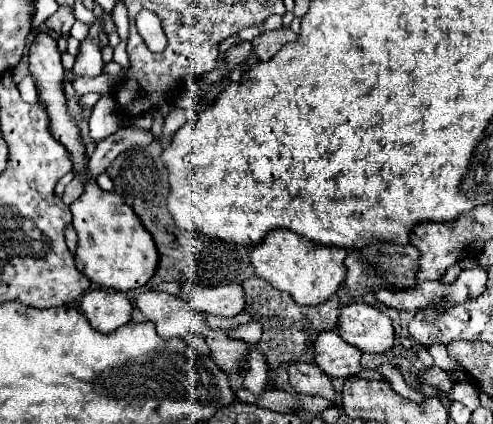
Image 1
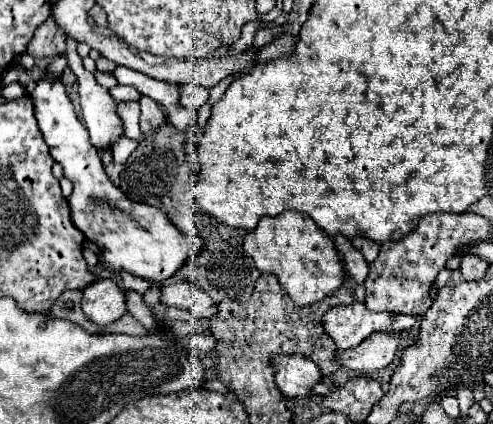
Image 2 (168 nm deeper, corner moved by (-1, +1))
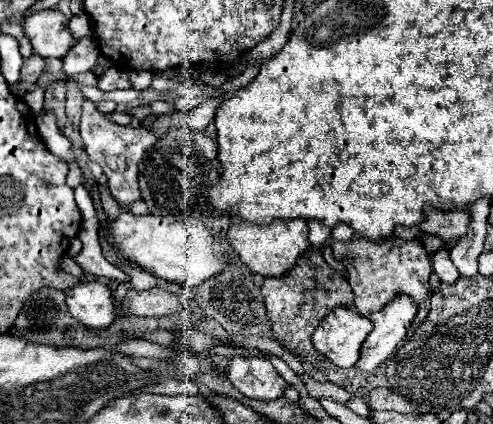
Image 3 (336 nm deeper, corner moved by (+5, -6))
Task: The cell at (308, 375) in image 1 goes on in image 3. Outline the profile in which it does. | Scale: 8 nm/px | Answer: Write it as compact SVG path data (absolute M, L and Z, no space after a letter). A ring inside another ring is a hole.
M266 357L230 359L228 379L242 395L260 401L280 399L284 397L284 391L290 387Z

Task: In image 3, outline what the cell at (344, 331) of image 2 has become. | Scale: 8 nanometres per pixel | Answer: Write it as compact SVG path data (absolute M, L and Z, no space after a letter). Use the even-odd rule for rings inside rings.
M348 307L330 311L312 335L312 345L318 353L326 355L342 369L352 367L358 361L360 347L374 323Z

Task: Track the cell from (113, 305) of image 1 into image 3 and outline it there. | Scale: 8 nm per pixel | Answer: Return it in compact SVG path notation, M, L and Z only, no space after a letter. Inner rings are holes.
M98 281L78 283L66 291L66 305L74 319L88 329L106 329L116 317L116 305L106 285Z

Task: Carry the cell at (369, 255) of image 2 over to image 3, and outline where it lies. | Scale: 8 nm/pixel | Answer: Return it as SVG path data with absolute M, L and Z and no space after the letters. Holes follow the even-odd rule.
M339 223L334 229L332 229L331 235L335 240L350 242L353 239L354 231L350 226L344 223Z

